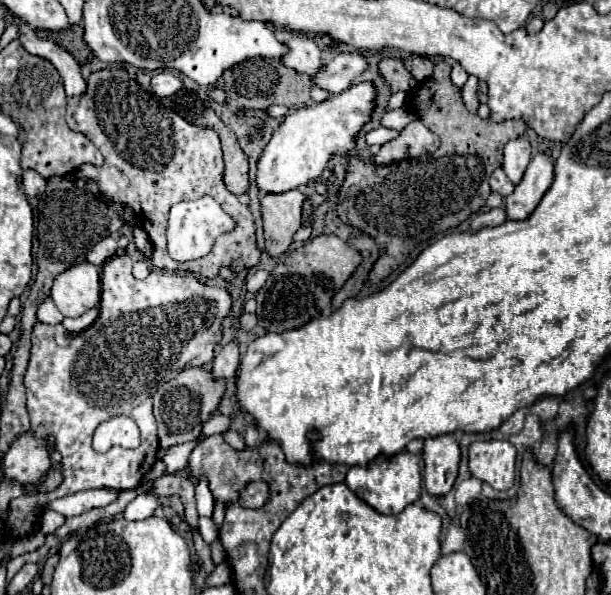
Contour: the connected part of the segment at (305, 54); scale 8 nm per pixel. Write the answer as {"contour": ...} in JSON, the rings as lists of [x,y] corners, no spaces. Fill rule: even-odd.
{"contour":[[[275,30],[275,36],[287,46],[287,54],[283,54],[281,58],[287,68],[305,72],[309,76],[313,76],[321,68],[321,50],[309,36],[293,30]]]}

